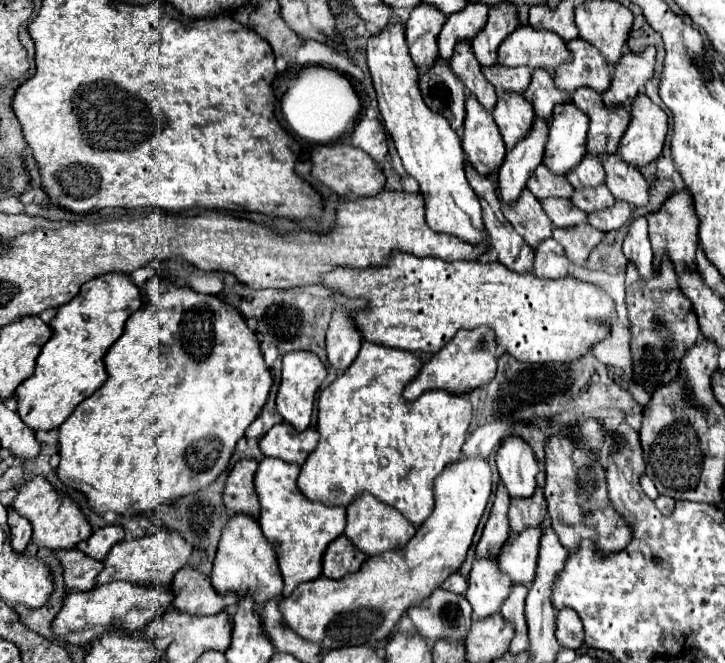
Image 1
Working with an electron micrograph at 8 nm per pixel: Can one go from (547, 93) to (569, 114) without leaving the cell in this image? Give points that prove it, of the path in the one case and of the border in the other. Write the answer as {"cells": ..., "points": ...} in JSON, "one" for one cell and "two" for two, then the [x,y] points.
{"cells":"two","points":[[549,122],[551,121],[553,111],[558,104],[565,104],[566,102],[572,101]]}

